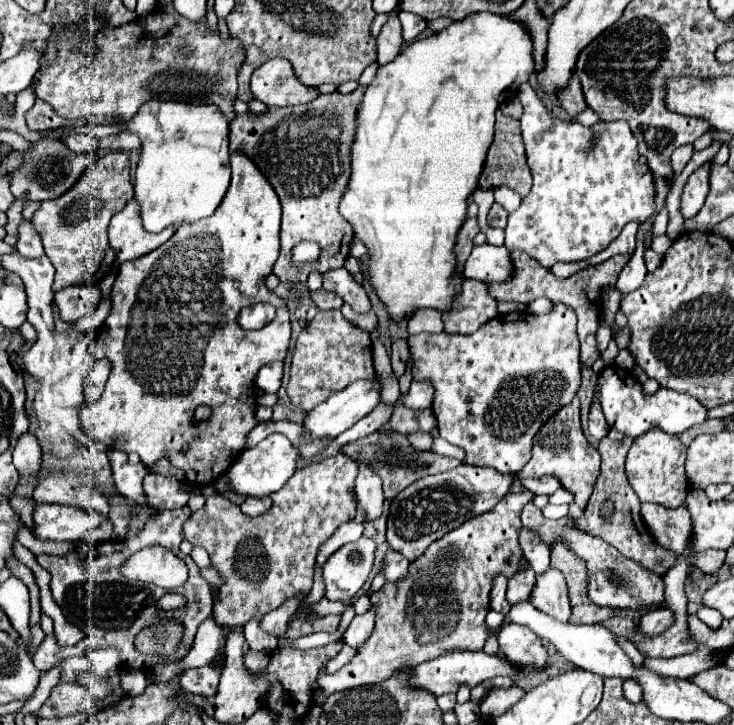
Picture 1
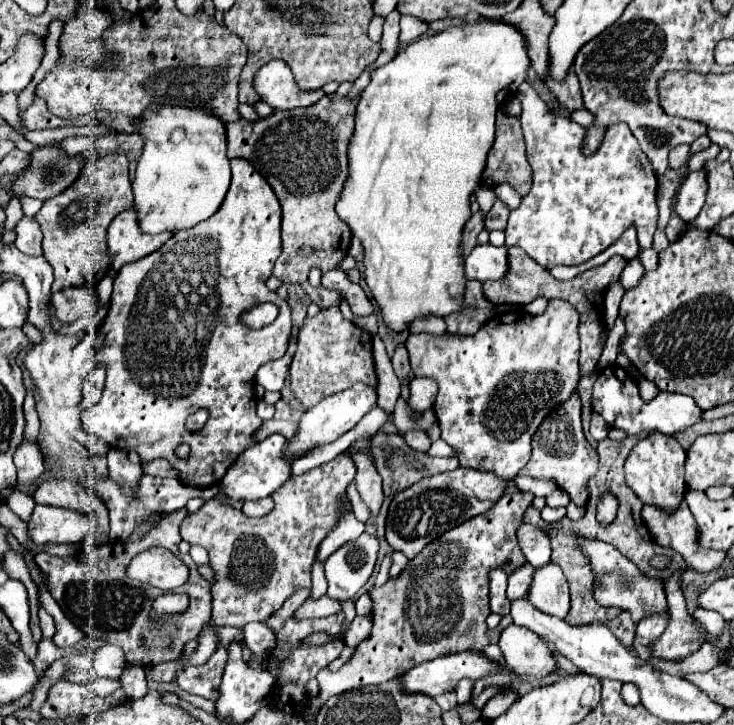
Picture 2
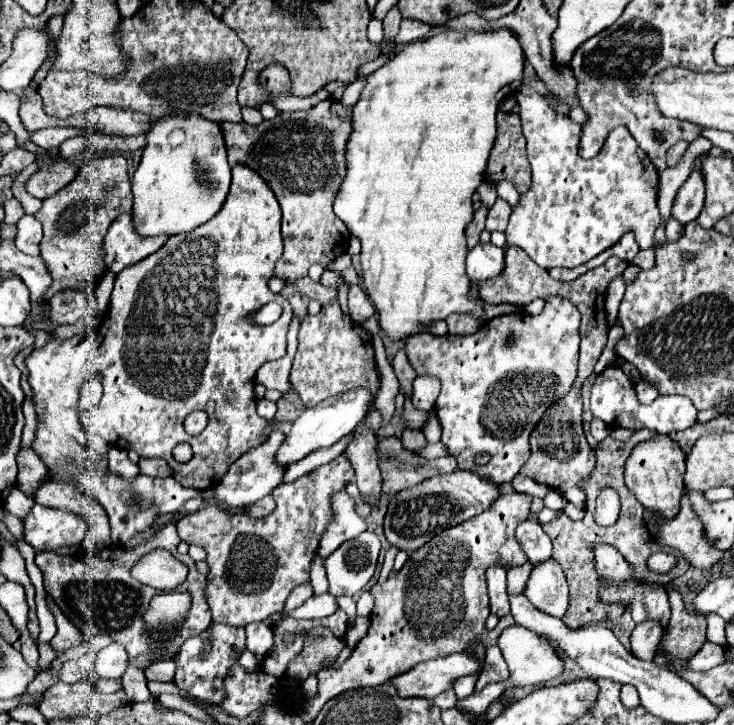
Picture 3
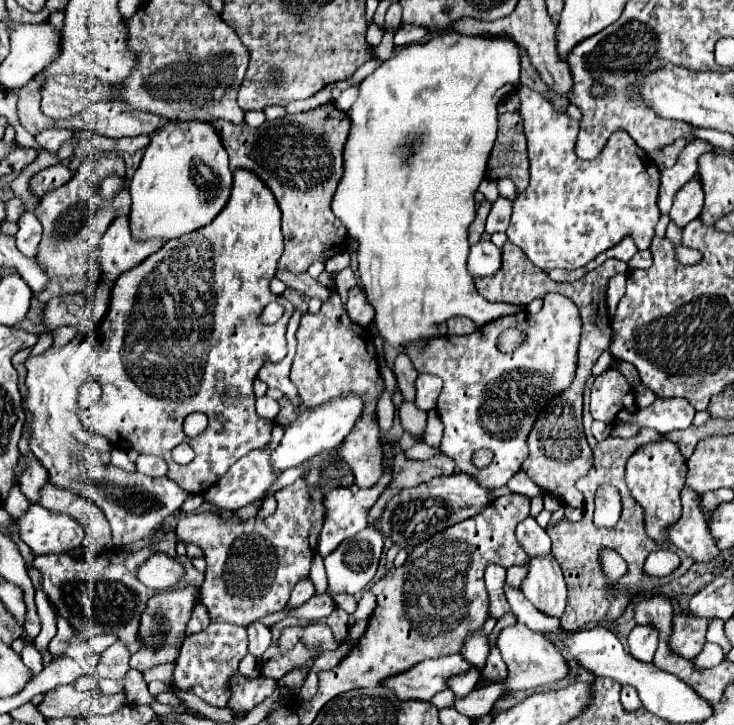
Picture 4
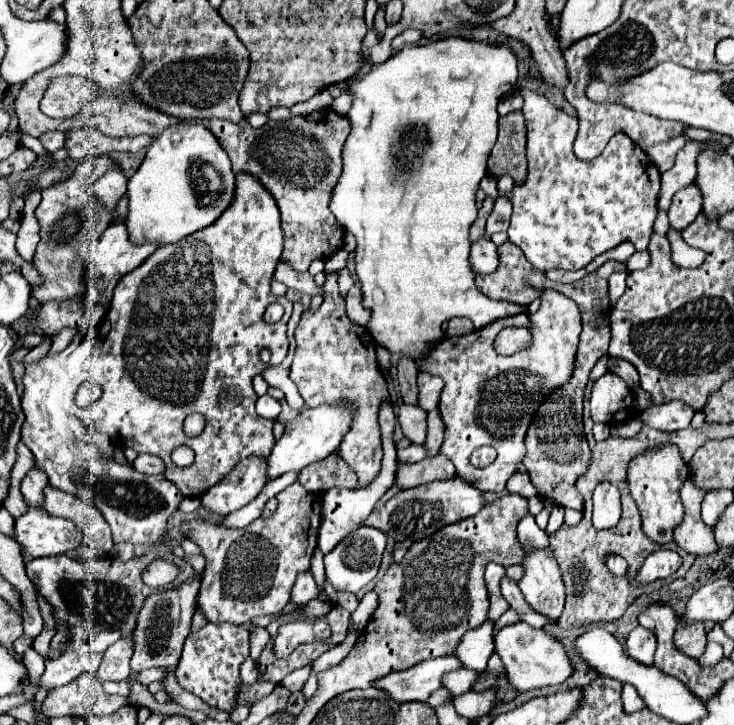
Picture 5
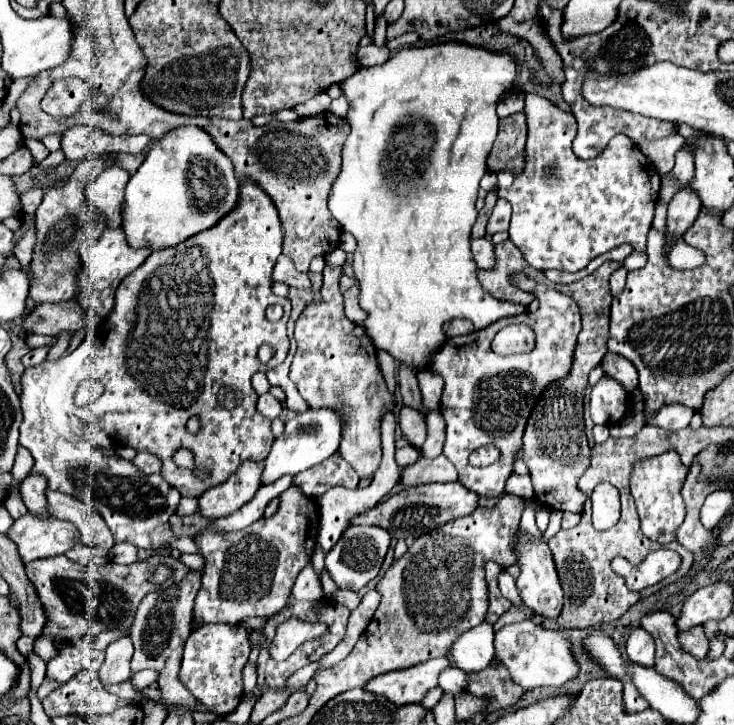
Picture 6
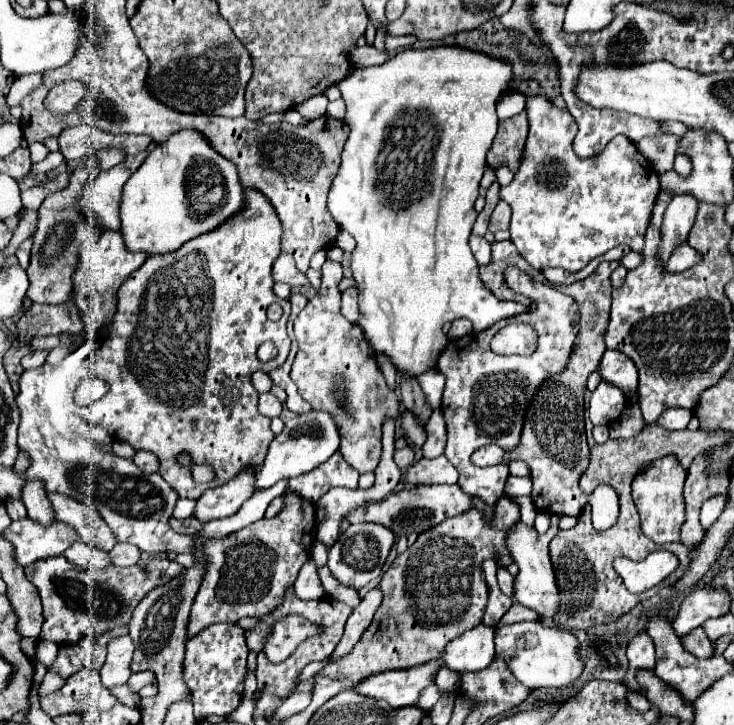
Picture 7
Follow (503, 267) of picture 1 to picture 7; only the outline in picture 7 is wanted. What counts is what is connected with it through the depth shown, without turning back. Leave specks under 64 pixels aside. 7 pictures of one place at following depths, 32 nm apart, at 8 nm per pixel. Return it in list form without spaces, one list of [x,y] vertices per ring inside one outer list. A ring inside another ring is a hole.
[[[470,236],[470,248],[478,266],[488,266],[488,262],[492,260],[492,244],[486,242],[486,238]]]

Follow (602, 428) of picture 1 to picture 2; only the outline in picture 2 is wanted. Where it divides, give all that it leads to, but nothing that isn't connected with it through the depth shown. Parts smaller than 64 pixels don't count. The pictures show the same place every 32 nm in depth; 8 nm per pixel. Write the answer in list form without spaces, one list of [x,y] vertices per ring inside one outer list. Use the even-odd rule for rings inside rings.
[[[592,412],[592,418],[590,418],[590,434],[596,438],[596,440],[604,440],[608,436],[608,426],[604,424],[604,418],[598,416],[598,412]]]

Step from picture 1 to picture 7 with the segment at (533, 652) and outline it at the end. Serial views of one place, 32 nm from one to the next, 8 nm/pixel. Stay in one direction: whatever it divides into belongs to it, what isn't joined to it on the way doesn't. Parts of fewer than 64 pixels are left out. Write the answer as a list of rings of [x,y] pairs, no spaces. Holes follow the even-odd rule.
[[[518,622],[496,630],[496,658],[504,658],[514,678],[526,688],[562,688],[574,682],[582,672],[582,660],[576,654],[576,638],[560,628],[548,628],[542,622]]]

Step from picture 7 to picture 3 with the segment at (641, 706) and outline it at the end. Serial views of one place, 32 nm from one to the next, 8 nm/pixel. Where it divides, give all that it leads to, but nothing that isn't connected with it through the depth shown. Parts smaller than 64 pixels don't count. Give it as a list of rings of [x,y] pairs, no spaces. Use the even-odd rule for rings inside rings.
[[[628,684],[628,686],[622,686],[622,702],[628,706],[628,708],[636,708],[640,706],[640,698],[638,698],[638,692]]]

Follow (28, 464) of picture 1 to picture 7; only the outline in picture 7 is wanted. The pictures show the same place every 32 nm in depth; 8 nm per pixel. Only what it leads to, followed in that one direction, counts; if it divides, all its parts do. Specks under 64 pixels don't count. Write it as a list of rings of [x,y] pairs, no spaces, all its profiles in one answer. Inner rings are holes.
[[[30,480],[28,484],[24,484],[22,502],[32,520],[38,520],[42,524],[54,522],[54,512],[50,508],[50,502],[44,492],[44,484],[40,484],[40,480]]]

